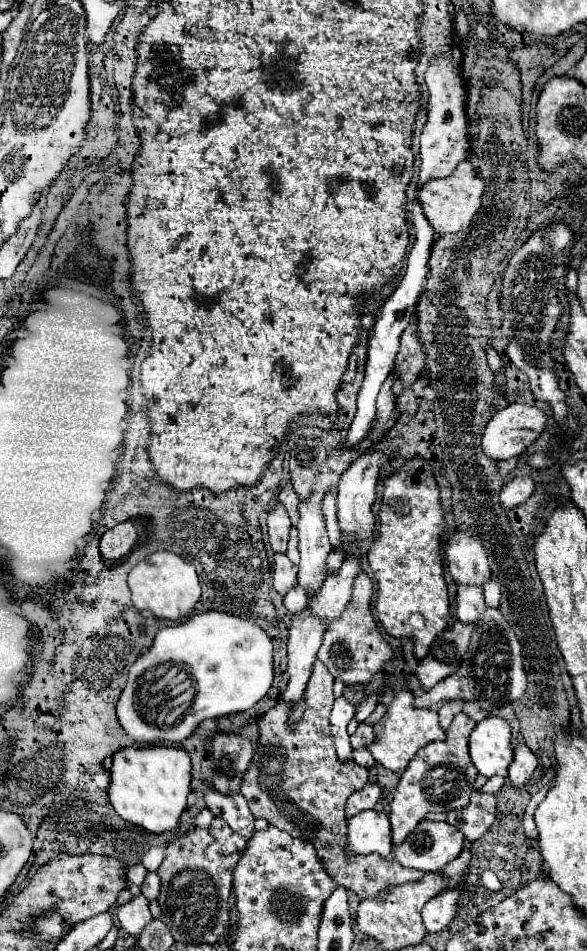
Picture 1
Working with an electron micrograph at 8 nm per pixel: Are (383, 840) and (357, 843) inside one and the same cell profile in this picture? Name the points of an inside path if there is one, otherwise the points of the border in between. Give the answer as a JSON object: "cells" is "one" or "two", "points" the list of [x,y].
{"cells":"one","points":[[370,843]]}

